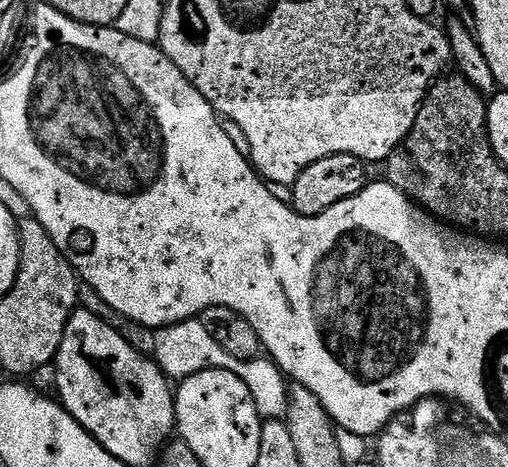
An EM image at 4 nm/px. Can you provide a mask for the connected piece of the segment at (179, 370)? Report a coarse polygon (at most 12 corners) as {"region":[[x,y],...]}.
{"region":[[199,318],[155,332],[169,380],[222,369],[242,377],[261,420],[285,418],[286,376],[271,359],[235,359]]}

